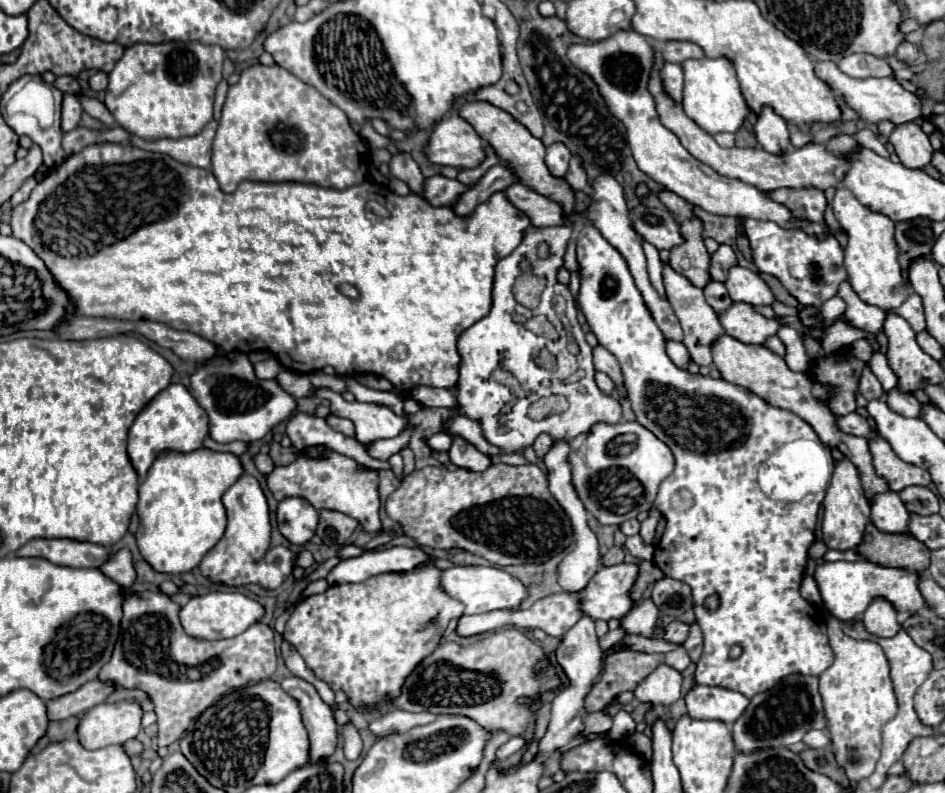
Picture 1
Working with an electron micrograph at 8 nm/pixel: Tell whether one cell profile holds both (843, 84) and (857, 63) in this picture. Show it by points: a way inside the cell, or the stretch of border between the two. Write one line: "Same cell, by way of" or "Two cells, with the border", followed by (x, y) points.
Two cells, with the border (838, 64), (839, 69), (843, 73), (846, 73), (847, 75), (849, 75), (849, 77), (854, 77), (857, 79), (883, 78), (893, 76)

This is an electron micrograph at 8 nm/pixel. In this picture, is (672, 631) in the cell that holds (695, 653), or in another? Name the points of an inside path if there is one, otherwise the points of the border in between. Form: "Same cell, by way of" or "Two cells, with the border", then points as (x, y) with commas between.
Two cells, with the border (682, 645), (683, 643), (685, 643), (687, 637), (689, 636), (690, 625)

